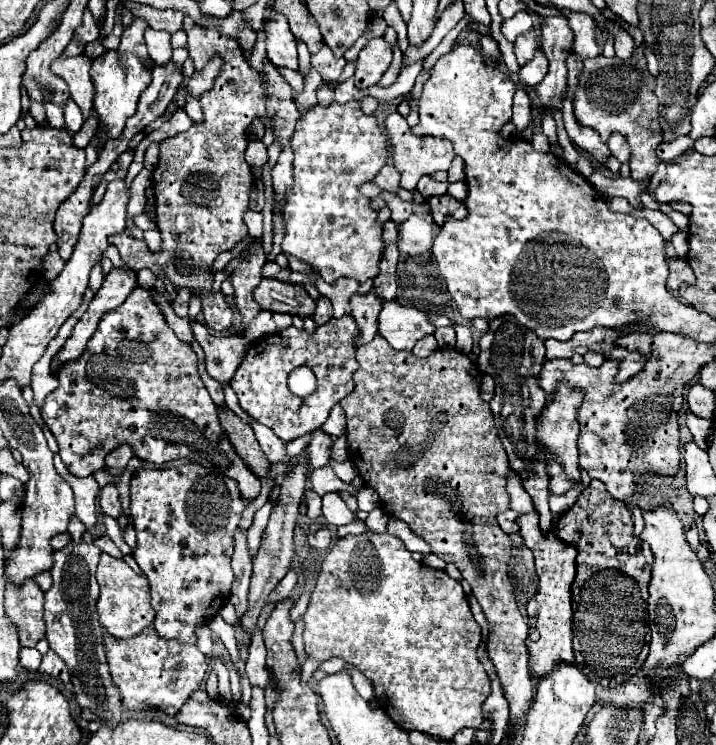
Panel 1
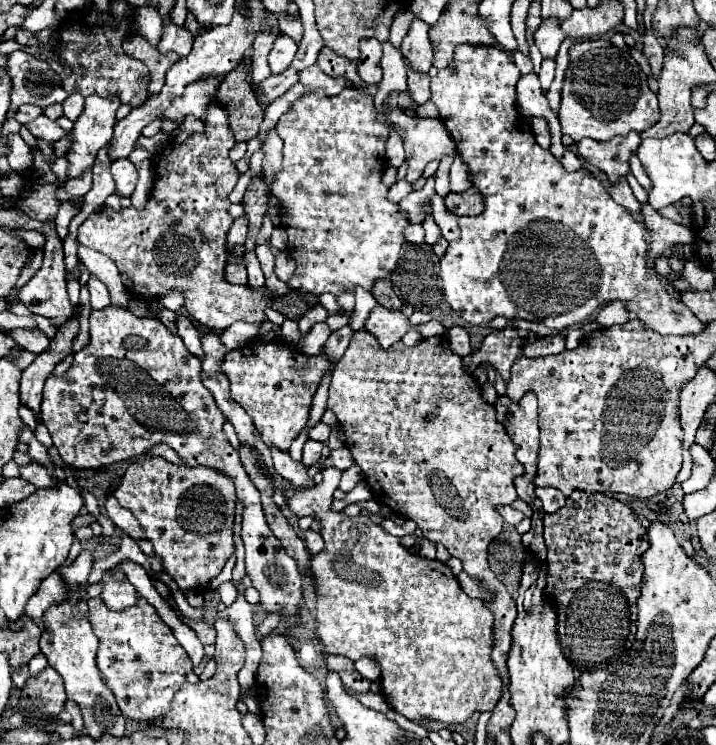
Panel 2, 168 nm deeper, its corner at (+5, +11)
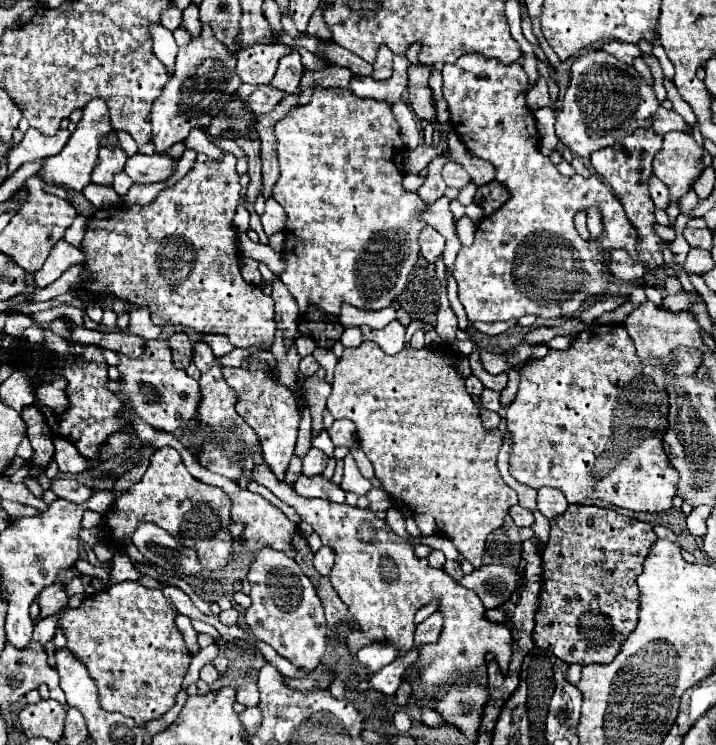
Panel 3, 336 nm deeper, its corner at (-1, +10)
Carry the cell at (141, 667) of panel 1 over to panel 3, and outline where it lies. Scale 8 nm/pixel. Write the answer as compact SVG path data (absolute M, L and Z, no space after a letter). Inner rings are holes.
M120 582L106 586L94 596L86 596L78 608L60 612L56 626L64 630L66 648L88 668L88 674L98 686L98 702L108 712L130 716L138 726L162 718L174 704L182 690L192 654L188 652L180 630L176 628L176 606L158 588L146 588L138 582Z

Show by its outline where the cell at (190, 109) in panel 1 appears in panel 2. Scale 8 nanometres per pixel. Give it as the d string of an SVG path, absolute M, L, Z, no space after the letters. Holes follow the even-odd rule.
M188 115L188 117L182 121L180 129L182 129L182 131L186 131L186 133L196 133L196 131L200 133L200 129L204 129L202 125L204 125L204 123L202 123L198 117L194 117L194 115Z

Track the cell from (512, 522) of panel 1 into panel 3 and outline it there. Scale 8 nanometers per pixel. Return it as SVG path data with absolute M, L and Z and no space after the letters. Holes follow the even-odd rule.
M512 506L512 508L510 508L510 516L512 516L514 524L520 526L520 528L522 528L522 526L532 526L532 524L534 524L532 512L524 510L522 506Z

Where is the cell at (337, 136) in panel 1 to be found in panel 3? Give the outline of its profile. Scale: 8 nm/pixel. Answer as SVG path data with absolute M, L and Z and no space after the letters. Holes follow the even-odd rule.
M316 86L310 104L296 106L296 110L276 124L276 138L280 178L272 198L288 216L282 250L286 268L278 278L298 302L300 314L306 314L308 306L316 306L332 316L340 316L342 304L360 310L390 306L404 292L408 276L420 258L418 234L426 226L426 222L418 220L424 202L416 192L402 186L406 148L390 104L358 98L348 88Z

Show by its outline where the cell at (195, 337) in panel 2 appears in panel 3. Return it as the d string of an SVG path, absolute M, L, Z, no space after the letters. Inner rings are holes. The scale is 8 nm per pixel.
M196 342L194 344L194 358L192 362L196 364L196 368L200 370L200 404L196 410L198 422L200 426L208 426L212 432L204 434L202 430L188 430L184 424L180 424L178 430L174 430L172 434L196 456L196 460L208 468L210 472L216 472L220 476L226 476L234 482L240 482L242 478L252 478L252 470L256 466L254 462L254 454L260 452L260 442L258 436L254 434L254 430L250 426L246 426L246 422L242 422L242 418L236 414L236 402L238 396L236 392L226 384L224 376L222 376L222 366L218 364L216 356L212 354L210 346L204 342Z

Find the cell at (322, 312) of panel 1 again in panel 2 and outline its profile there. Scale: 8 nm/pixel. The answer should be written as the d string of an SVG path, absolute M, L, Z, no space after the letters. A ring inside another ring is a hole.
M318 303L318 305L314 305L312 309L308 309L308 313L304 313L304 317L300 317L298 319L298 325L300 325L300 331L302 331L302 335L304 333L308 333L310 331L310 327L314 325L314 323L318 323L318 321L326 321L326 317L328 317L328 311Z

